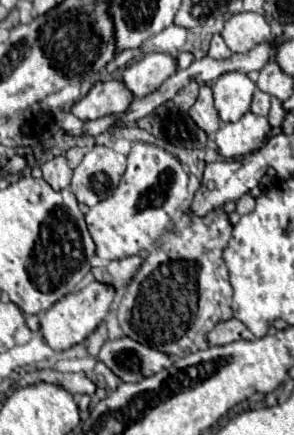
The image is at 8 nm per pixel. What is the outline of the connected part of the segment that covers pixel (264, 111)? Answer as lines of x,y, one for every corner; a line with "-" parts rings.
256,89
250,111
252,111
252,113
256,113
256,115
266,117
266,115
268,115
268,111
270,111
270,97
268,97
266,93
262,93
260,89

